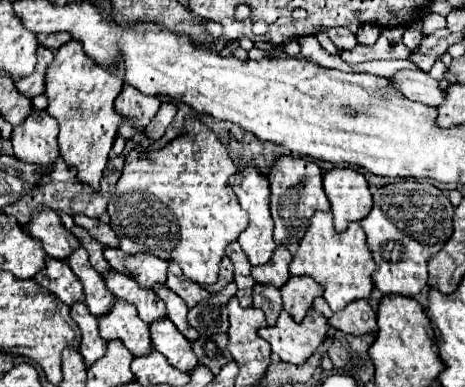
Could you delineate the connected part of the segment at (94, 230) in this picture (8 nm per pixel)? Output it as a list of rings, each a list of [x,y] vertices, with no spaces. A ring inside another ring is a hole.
[[[78,213],[78,217],[74,217],[76,225],[84,227],[96,241],[100,241],[102,245],[110,245],[110,247],[118,247],[118,237],[116,233],[110,229],[108,223],[102,223],[100,219],[94,221],[92,217],[82,217],[82,213]]]

